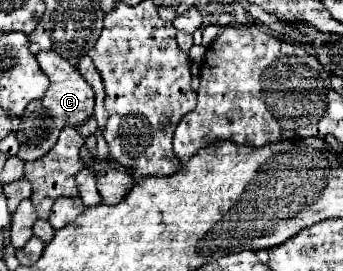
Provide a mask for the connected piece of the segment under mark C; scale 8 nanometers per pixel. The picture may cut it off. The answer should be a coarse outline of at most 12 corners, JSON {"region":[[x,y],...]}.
{"region":[[54,51],[36,59],[44,97],[20,117],[18,159],[40,159],[62,127],[94,115],[94,91]]}

